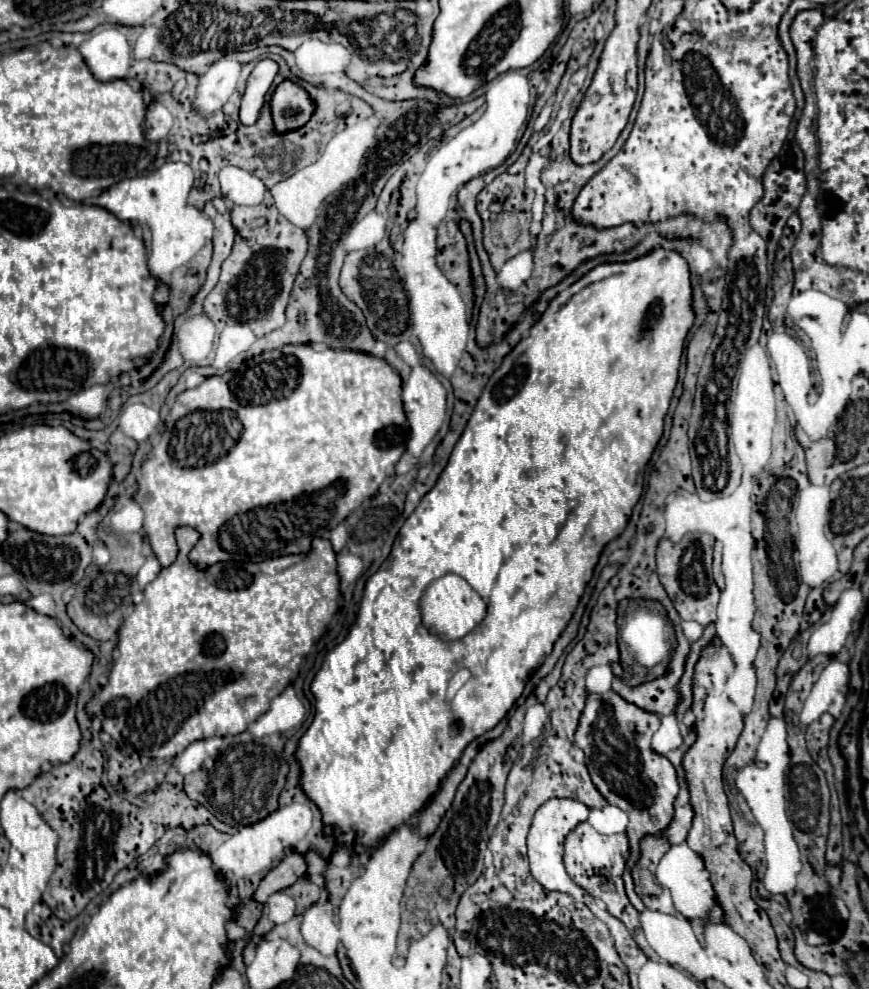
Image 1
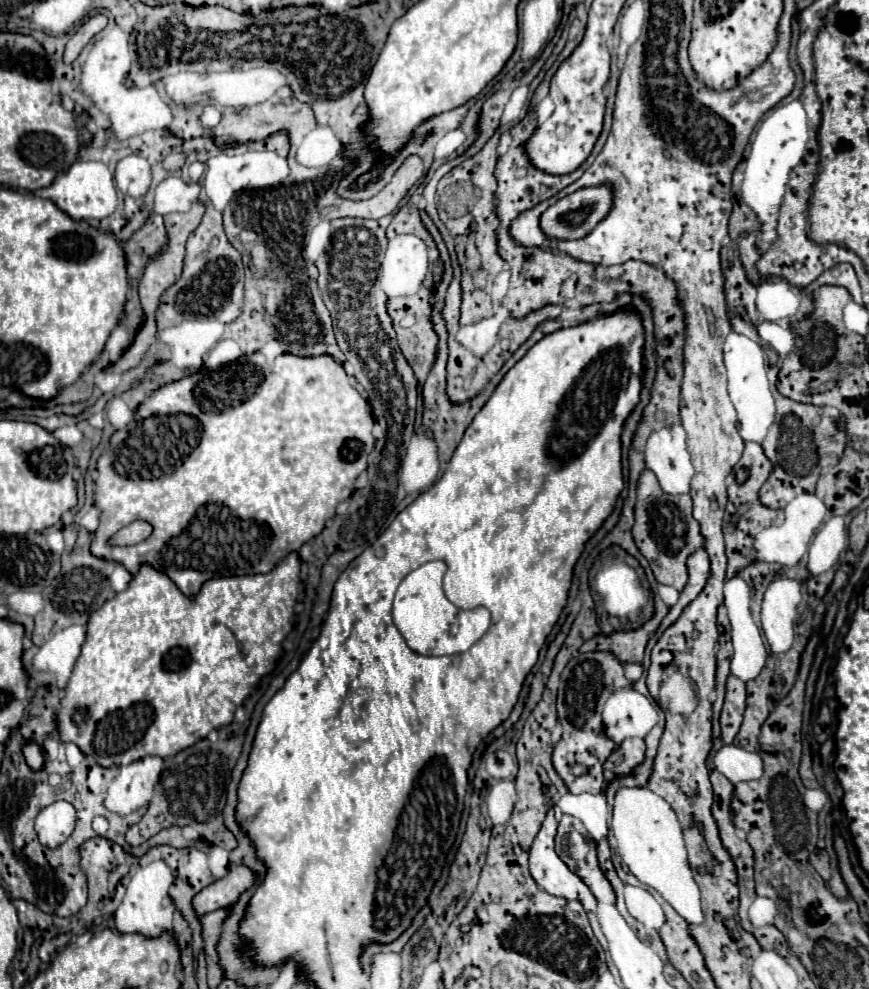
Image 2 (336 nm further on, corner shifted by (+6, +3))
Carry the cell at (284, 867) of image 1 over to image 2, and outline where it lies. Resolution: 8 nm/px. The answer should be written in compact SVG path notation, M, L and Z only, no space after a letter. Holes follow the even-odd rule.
M230 866L228 874L220 880L214 880L208 888L202 888L194 898L192 906L198 916L230 908L238 896L254 884L254 874L246 866Z

